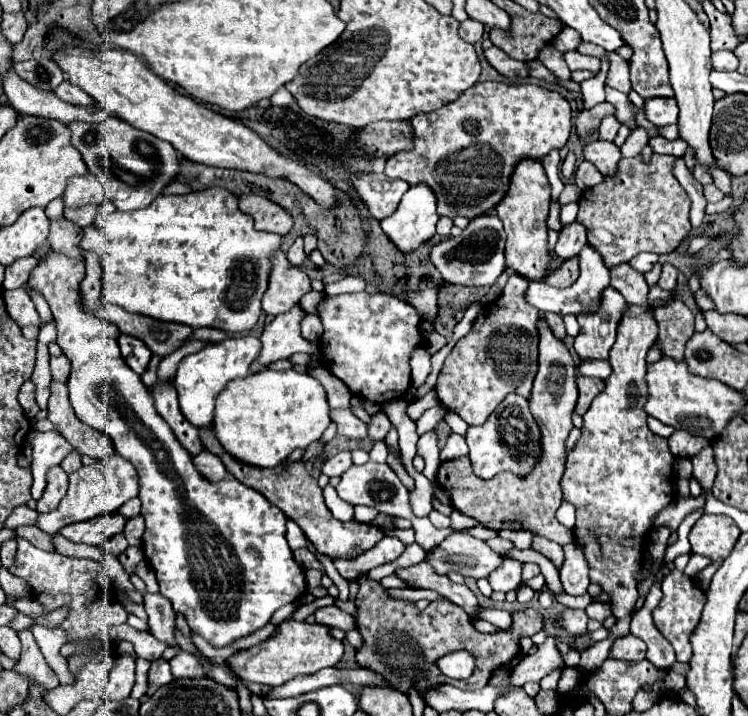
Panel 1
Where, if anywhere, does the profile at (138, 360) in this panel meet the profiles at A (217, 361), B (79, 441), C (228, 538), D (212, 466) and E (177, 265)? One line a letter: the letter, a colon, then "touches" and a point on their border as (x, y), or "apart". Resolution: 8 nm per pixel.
A: apart
B: apart
C: touches (123, 358)
D: apart
E: apart

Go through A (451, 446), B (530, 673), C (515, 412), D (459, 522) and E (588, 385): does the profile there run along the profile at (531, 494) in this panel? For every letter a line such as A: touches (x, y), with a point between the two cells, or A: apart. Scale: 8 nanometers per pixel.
A: touches (454, 457)
B: apart
C: touches (509, 470)
D: touches (467, 515)
E: touches (578, 393)

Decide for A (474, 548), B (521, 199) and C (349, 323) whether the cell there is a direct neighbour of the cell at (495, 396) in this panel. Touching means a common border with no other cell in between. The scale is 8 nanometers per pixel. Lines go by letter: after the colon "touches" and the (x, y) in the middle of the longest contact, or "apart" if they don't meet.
A: apart
B: touches (522, 275)
C: apart

